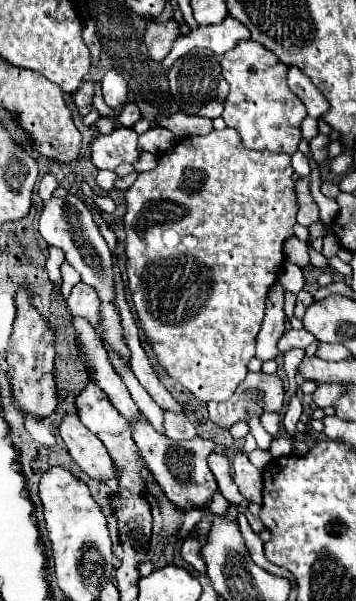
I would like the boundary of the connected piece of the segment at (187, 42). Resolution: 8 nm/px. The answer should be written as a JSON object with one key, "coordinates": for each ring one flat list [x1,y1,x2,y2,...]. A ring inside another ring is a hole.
{"coordinates":[[227,16,217,26,199,26,197,30,191,30,189,36,177,38,171,52,161,60,163,70,169,70,177,58,187,54,191,48,209,48,215,54,225,54,227,50,233,50,241,40,249,40,249,30]]}

